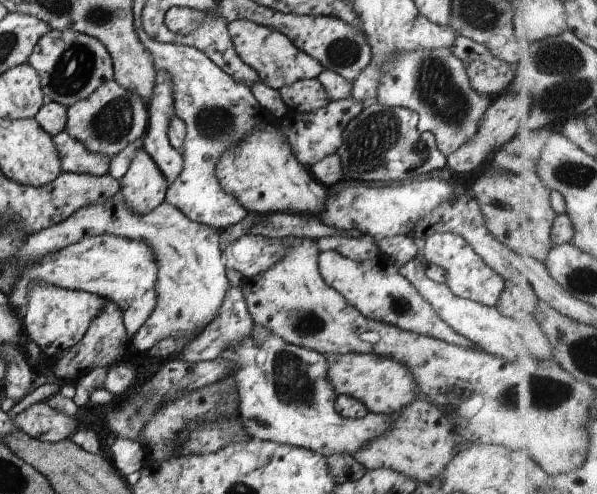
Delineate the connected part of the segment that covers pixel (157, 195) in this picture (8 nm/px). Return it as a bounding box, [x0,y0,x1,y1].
[119,148,168,213]

